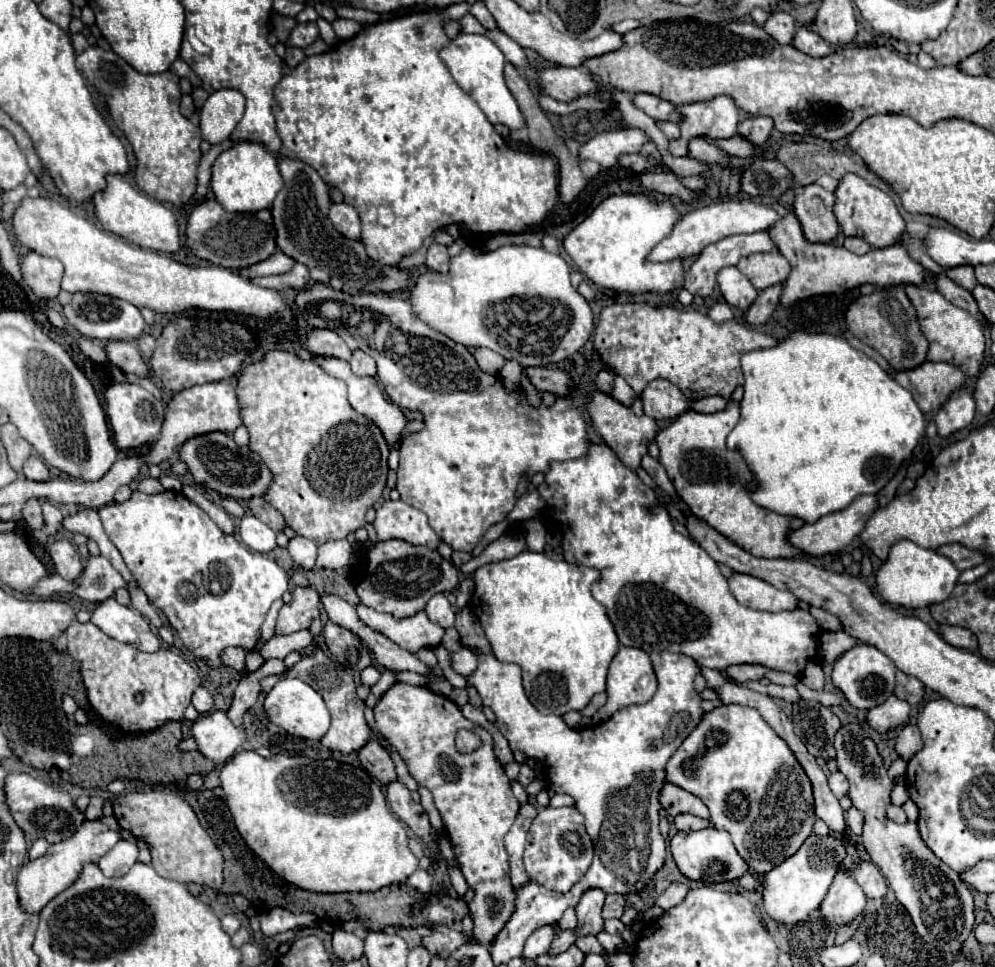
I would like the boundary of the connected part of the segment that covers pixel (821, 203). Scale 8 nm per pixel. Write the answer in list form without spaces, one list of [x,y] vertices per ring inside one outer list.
[[[817,184],[805,186],[793,202],[793,212],[801,222],[803,236],[809,242],[831,242],[839,234],[839,222],[833,214],[835,194]]]

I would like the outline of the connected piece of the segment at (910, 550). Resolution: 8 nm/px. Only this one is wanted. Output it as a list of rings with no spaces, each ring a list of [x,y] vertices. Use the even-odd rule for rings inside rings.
[[[899,540],[891,546],[887,560],[875,572],[875,584],[879,596],[903,608],[925,608],[927,604],[939,604],[953,592],[959,578],[959,570],[949,562],[949,558],[939,556],[933,550],[921,548],[911,540]]]

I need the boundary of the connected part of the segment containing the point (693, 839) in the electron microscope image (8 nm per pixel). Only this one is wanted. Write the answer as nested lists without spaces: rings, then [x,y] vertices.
[[[705,828],[699,832],[677,832],[671,838],[671,854],[683,876],[699,882],[731,882],[749,872],[747,862],[735,850],[731,836],[717,828]]]

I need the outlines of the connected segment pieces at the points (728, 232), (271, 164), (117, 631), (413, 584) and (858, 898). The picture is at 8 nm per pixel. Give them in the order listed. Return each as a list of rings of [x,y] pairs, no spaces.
[[[745,198],[745,200],[727,200],[727,202],[717,202],[717,204],[709,204],[709,206],[701,206],[691,210],[689,214],[685,214],[671,230],[671,234],[667,238],[663,238],[647,256],[647,260],[651,262],[671,262],[671,260],[685,260],[689,256],[697,256],[705,246],[733,236],[733,234],[751,234],[751,232],[759,232],[759,230],[767,230],[769,226],[773,226],[773,222],[777,222],[777,218],[781,218],[775,210],[771,210],[765,204],[755,204],[753,200]]]
[[[235,142],[223,150],[211,166],[211,190],[227,212],[257,212],[269,208],[283,180],[277,168],[277,160],[259,142]]]
[[[115,598],[101,602],[97,610],[93,610],[91,622],[99,626],[107,636],[131,644],[141,652],[157,652],[163,646],[149,620],[137,610],[129,610],[129,606],[119,604]]]
[[[387,540],[379,542],[375,548],[369,550],[367,578],[357,586],[357,596],[363,606],[403,620],[423,610],[425,602],[433,594],[451,592],[457,584],[457,568],[451,564],[451,560],[441,558],[437,550],[413,546],[403,540]]]
[[[839,866],[833,884],[819,906],[821,916],[837,930],[835,944],[843,944],[855,936],[859,926],[865,922],[865,906],[867,896],[863,888],[851,878],[845,866]]]

